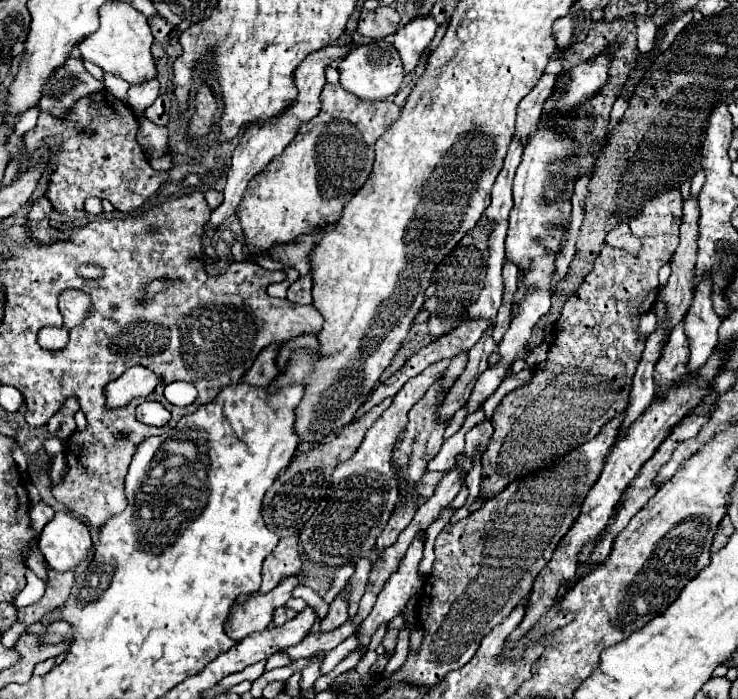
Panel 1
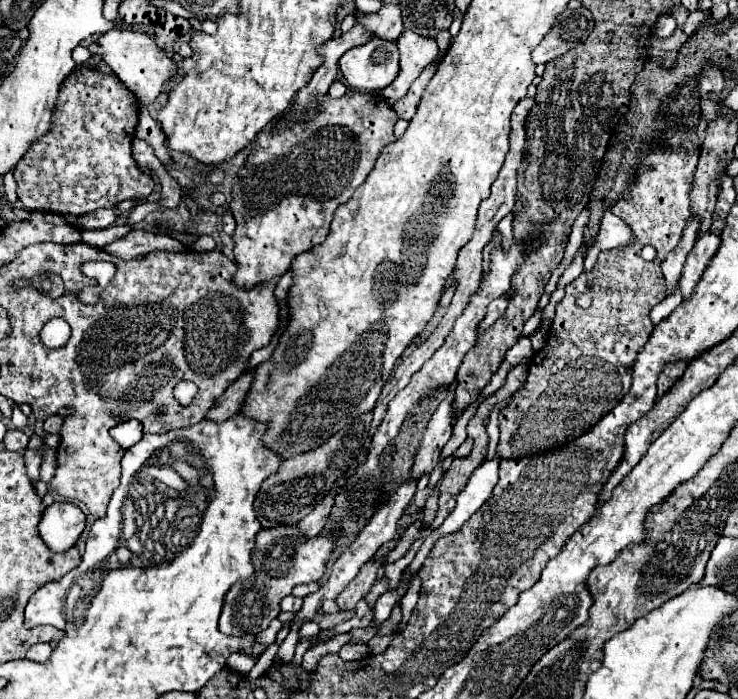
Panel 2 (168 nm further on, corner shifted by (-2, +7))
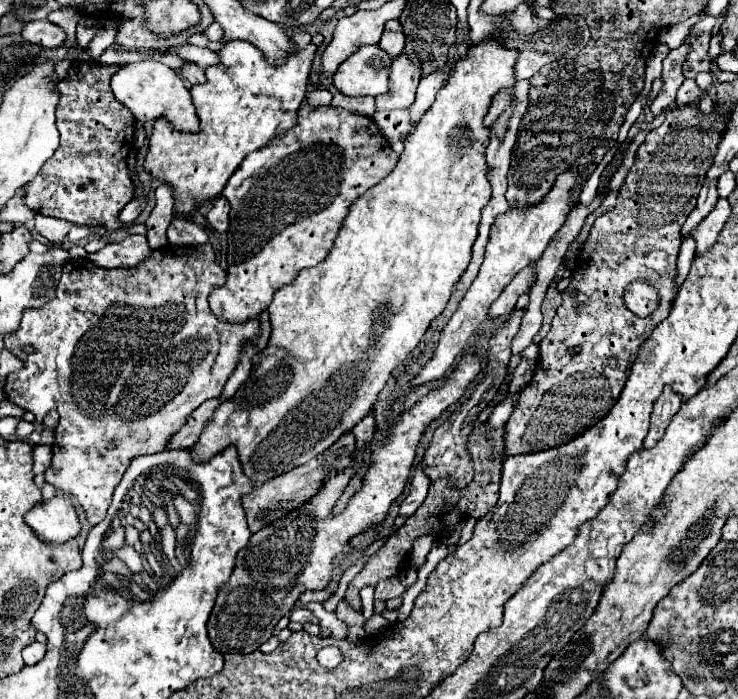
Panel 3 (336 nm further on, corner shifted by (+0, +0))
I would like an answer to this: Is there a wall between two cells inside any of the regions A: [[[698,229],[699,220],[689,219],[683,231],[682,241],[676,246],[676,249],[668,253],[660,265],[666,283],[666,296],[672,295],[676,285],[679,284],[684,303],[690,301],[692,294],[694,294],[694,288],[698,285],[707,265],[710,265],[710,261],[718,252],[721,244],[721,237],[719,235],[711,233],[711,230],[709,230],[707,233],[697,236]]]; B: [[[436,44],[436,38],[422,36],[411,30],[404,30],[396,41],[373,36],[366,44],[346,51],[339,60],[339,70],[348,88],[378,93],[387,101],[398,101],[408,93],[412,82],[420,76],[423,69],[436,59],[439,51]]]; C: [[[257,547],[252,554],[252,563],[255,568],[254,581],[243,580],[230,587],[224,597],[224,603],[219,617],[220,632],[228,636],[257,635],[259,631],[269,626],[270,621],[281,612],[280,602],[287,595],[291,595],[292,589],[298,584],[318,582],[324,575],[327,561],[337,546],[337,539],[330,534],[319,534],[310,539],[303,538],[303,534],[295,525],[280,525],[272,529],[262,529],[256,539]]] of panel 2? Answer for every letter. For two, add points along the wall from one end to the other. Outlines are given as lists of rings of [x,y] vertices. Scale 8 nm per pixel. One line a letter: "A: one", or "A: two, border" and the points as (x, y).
A: two, border (697, 236), (681, 268), (681, 274), (678, 278), (679, 283)
B: two, border (395, 41), (398, 50), (398, 73), (378, 93)
C: one

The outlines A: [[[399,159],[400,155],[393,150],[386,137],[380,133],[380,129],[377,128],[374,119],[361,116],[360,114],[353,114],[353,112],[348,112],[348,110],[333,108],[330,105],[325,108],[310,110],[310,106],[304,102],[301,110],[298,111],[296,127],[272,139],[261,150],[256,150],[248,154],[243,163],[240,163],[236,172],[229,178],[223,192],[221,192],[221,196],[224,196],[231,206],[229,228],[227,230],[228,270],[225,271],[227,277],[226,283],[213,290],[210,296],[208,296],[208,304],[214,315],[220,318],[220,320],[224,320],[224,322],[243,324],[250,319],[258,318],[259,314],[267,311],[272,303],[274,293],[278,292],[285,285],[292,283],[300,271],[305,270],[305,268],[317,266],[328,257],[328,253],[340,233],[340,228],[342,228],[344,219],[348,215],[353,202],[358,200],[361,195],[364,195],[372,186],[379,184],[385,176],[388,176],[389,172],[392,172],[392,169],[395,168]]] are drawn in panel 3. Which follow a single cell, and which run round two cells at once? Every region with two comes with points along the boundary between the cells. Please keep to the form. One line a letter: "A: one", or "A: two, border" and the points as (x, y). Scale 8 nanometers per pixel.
A: one

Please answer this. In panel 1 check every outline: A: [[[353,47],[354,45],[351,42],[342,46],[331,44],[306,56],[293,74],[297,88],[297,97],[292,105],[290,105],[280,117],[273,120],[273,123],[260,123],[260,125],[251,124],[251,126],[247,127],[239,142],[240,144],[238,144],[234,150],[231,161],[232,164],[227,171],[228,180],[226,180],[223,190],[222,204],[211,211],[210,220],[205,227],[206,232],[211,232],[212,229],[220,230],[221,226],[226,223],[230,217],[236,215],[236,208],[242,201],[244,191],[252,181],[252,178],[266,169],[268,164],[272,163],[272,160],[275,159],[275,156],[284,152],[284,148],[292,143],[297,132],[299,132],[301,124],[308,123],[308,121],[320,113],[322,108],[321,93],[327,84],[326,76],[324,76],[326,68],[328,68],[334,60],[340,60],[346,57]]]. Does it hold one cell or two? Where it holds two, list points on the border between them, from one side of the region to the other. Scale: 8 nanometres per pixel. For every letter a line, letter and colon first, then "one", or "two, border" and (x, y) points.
A: one

